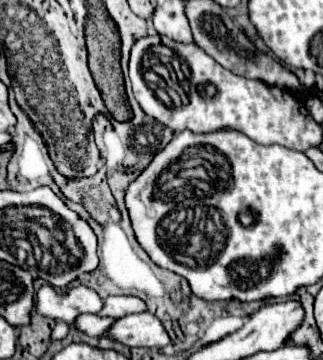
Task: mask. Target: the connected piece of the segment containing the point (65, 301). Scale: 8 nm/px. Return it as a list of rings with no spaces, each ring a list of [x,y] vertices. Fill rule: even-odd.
[[[46,284],[38,290],[38,296],[36,296],[36,310],[42,316],[62,320],[68,324],[76,322],[78,314],[86,314],[86,312],[98,314],[102,306],[104,306],[102,298],[86,286],[72,288],[66,296],[58,296],[56,290]]]

